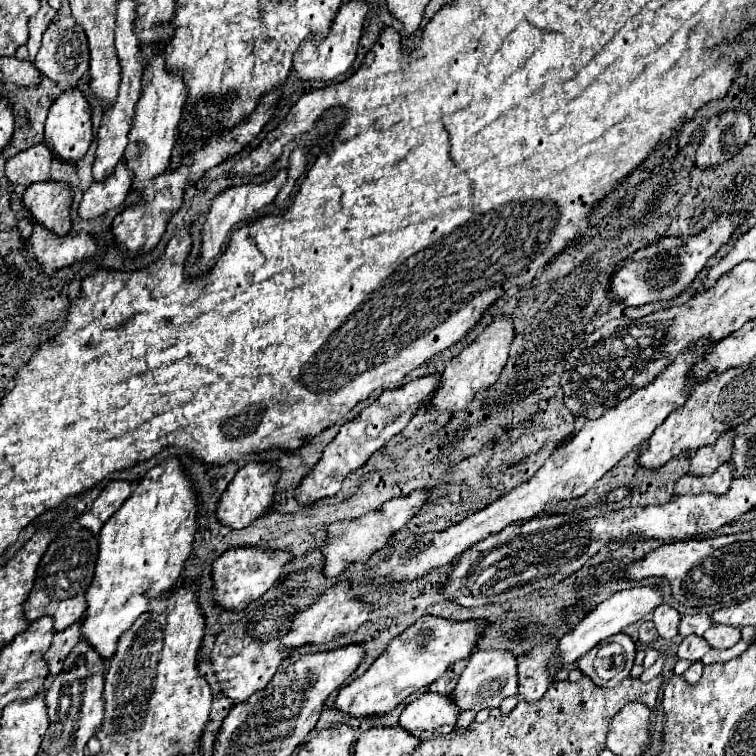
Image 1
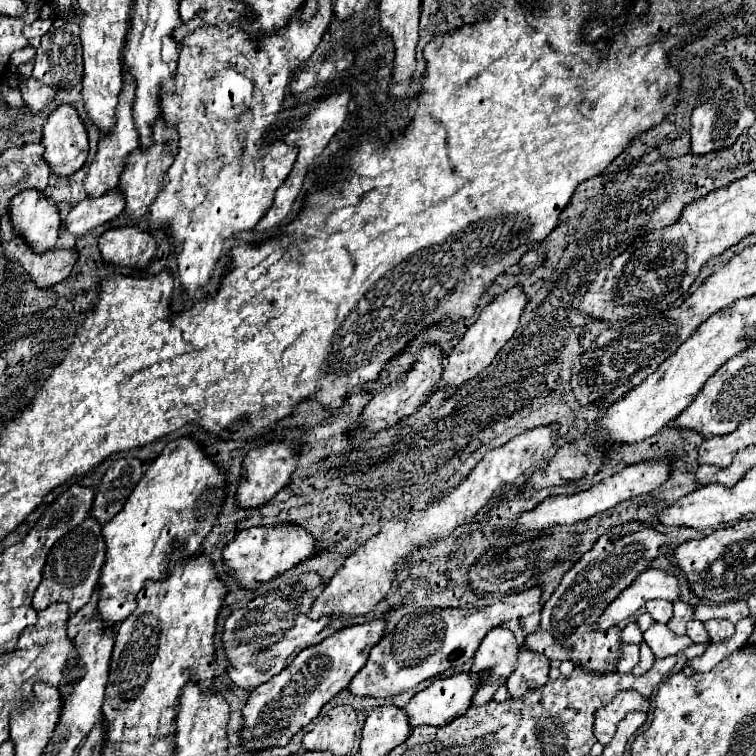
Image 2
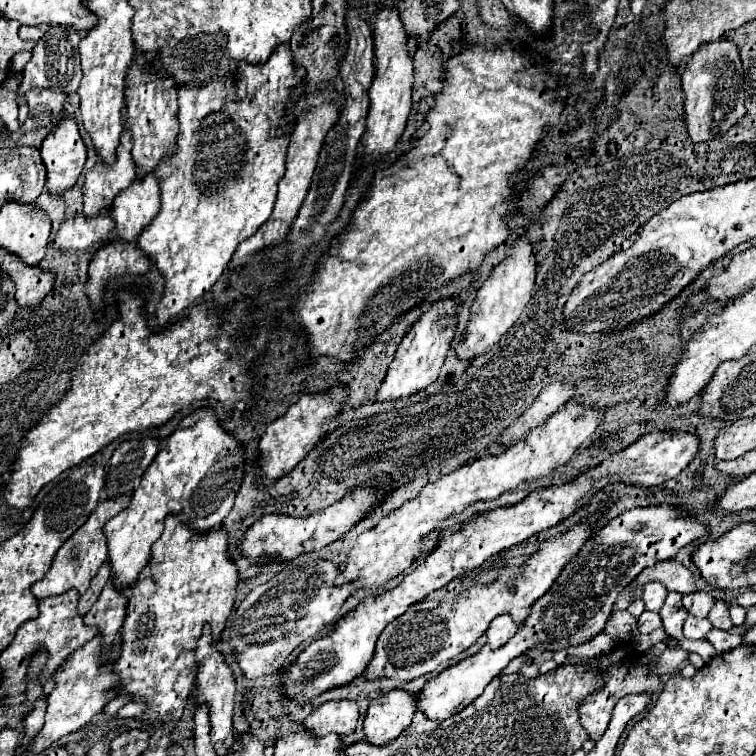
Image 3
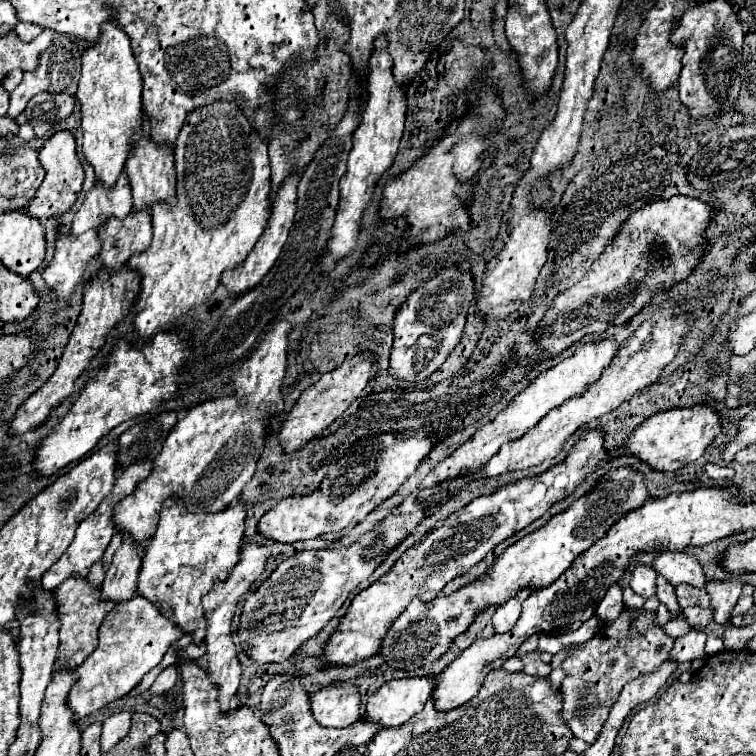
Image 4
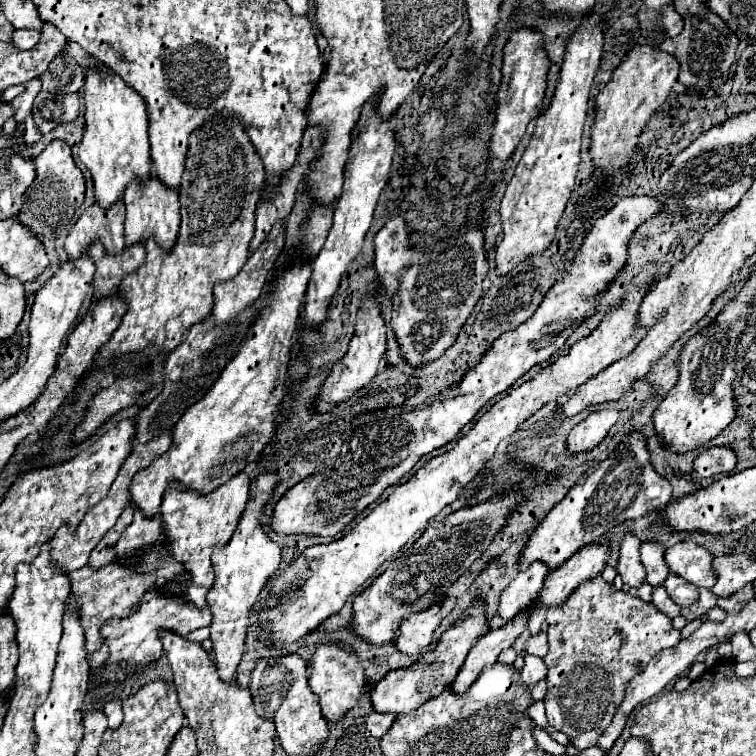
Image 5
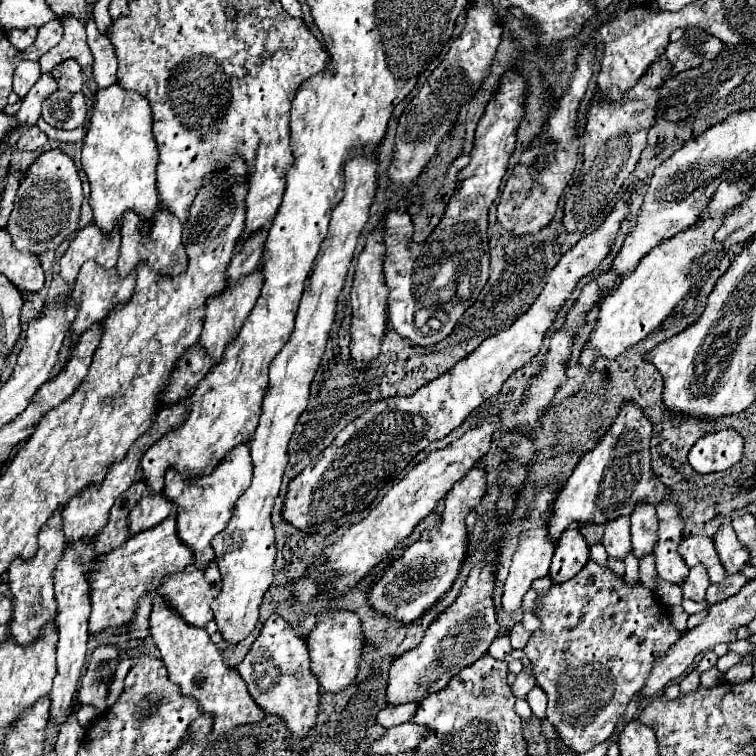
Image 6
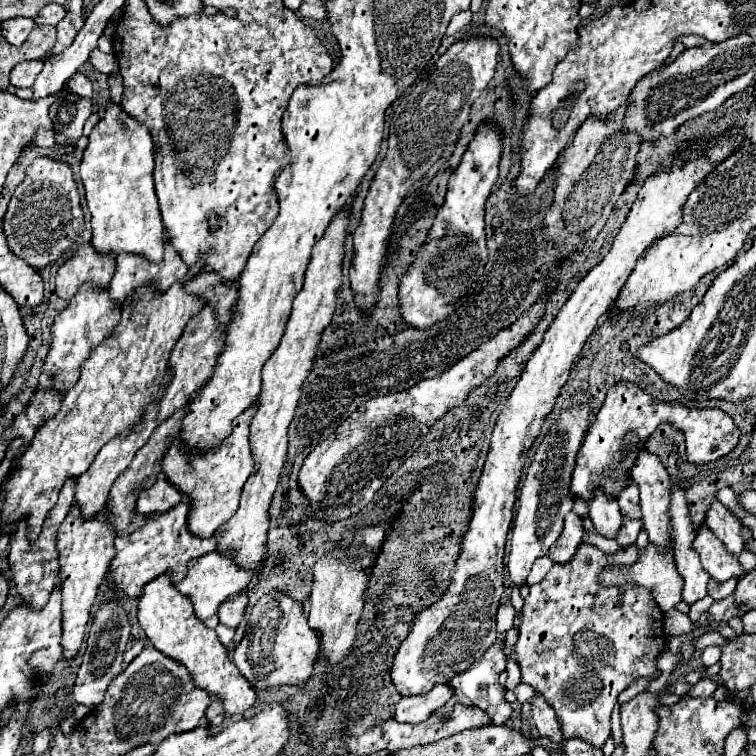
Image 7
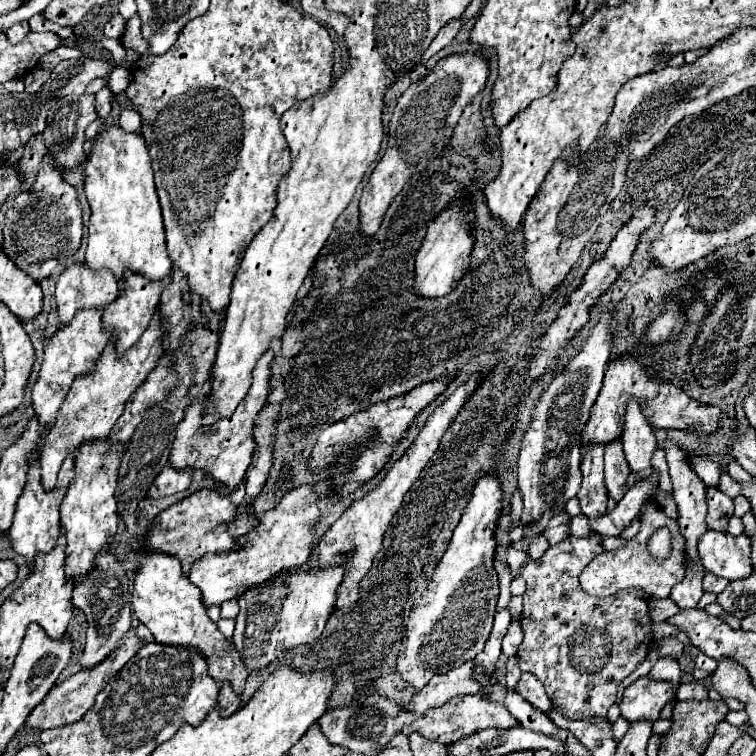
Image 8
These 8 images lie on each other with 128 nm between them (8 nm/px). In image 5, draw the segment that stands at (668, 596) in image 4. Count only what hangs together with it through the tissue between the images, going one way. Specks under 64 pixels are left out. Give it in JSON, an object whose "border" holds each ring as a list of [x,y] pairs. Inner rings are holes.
{"border":[[[642,542],[640,544],[640,562],[646,570],[646,582],[652,586],[660,586],[662,578],[668,574],[668,566],[664,560],[666,546],[660,542]]]}

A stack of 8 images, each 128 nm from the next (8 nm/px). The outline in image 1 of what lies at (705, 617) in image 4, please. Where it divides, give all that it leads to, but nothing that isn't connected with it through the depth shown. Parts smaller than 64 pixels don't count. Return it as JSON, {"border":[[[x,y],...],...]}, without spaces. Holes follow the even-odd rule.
{"border":[[[690,634],[690,636],[686,636],[686,638],[682,640],[682,644],[680,644],[676,656],[696,662],[696,660],[700,660],[708,650],[710,650],[710,646],[708,646],[708,642],[706,642],[702,636]]]}

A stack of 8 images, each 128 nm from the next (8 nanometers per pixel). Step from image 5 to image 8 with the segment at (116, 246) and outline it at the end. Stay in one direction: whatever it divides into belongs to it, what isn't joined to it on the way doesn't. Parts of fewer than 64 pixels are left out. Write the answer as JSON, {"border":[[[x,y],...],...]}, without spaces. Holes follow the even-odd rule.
{"border":[[[86,264],[68,266],[54,290],[56,306],[58,306],[58,322],[60,328],[70,324],[74,314],[82,308],[100,308],[104,310],[116,300],[118,282],[112,274],[92,274]]]}

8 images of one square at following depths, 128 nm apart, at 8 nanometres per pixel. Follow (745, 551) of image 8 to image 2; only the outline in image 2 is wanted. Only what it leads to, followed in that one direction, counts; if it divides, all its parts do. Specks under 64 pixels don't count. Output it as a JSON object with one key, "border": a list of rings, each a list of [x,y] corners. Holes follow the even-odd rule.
{"border":[[[650,568],[642,572],[600,616],[598,620],[598,630],[606,630],[620,620],[632,616],[636,610],[644,606],[644,602],[652,598],[664,598],[674,602],[680,598],[680,580],[666,570]]]}

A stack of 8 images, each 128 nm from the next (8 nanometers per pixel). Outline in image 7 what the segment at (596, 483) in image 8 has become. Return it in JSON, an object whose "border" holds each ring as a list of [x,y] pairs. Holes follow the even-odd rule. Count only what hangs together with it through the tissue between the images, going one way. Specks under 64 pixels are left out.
{"border":[[[594,488],[592,490],[592,498],[588,500],[588,510],[590,510],[590,518],[594,528],[608,538],[616,536],[616,530],[622,524],[622,512],[618,508],[618,502],[614,498],[610,498],[604,488]]]}

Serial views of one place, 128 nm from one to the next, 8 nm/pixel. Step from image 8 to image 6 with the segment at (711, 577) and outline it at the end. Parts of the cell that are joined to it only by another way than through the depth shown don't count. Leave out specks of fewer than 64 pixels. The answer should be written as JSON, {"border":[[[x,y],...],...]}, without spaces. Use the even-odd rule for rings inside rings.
{"border":[[[740,572],[738,574],[730,574],[722,582],[708,586],[708,590],[706,590],[706,602],[708,604],[722,602],[722,600],[734,596],[746,582],[748,582],[748,578],[744,574],[740,574]]]}

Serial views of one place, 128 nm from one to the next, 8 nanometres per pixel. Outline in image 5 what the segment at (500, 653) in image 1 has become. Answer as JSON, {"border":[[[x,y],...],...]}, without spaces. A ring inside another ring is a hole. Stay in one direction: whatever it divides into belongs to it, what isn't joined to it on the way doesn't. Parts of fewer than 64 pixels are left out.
{"border":[[[532,562],[532,566],[528,566],[526,570],[520,570],[518,576],[502,592],[498,614],[504,620],[512,620],[516,618],[516,614],[528,610],[528,606],[544,588],[546,574],[548,566],[544,562]]]}

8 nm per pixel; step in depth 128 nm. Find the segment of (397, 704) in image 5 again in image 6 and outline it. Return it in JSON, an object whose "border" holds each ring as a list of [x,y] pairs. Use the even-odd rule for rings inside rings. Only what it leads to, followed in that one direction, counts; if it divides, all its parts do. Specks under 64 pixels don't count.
{"border":[[[494,542],[484,554],[484,560],[470,570],[458,598],[428,626],[422,642],[392,662],[386,690],[386,698],[390,704],[406,704],[428,698],[428,694],[434,694],[436,690],[448,686],[452,676],[456,676],[462,668],[470,666],[488,652],[492,640],[498,636],[500,630],[492,598],[498,558],[500,542]]]}

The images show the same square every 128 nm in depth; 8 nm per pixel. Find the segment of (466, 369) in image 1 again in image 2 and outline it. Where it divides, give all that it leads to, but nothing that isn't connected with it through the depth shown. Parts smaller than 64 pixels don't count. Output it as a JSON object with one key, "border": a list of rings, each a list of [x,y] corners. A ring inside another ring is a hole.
{"border":[[[518,284],[502,294],[498,294],[490,304],[486,304],[478,316],[478,320],[468,326],[468,330],[464,332],[464,336],[460,338],[460,342],[454,346],[454,350],[448,356],[448,364],[444,368],[442,380],[444,384],[452,384],[452,386],[462,386],[466,380],[474,378],[478,372],[482,372],[492,358],[498,354],[498,350],[512,338],[514,330],[518,328],[518,320],[520,314],[526,306],[526,294],[524,288]]]}

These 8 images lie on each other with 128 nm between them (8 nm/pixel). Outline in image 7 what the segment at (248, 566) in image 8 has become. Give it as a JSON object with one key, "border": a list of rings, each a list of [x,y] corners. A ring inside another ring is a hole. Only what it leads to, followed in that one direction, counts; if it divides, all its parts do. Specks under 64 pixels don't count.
{"border":[[[210,552],[210,554],[204,554],[200,558],[194,558],[190,564],[188,564],[188,574],[182,582],[176,584],[176,588],[190,596],[192,604],[194,604],[194,610],[196,610],[196,616],[206,620],[210,618],[212,614],[218,612],[220,604],[244,590],[250,588],[252,584],[252,578],[256,578],[260,574],[260,568],[256,570],[244,570],[240,568],[234,560],[234,556],[228,556],[228,554],[220,554],[220,552]]]}

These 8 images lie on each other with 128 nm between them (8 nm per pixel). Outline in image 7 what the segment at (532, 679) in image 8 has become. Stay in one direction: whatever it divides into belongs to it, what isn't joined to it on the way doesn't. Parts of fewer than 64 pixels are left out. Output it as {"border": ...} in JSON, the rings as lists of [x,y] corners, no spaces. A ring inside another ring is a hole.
{"border":[[[536,690],[534,698],[530,700],[530,708],[532,708],[532,718],[534,718],[534,726],[538,728],[540,736],[550,738],[556,744],[560,744],[563,738],[563,734],[560,729],[560,724],[558,724],[558,718],[556,714],[546,702],[546,698],[542,696],[542,692]]]}

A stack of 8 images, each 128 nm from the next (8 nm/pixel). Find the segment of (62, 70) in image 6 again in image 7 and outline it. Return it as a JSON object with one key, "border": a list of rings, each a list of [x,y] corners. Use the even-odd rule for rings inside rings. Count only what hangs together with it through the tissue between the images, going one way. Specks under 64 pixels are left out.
{"border":[[[76,72],[76,74],[66,82],[66,86],[68,86],[74,94],[78,94],[78,96],[82,96],[82,98],[92,98],[92,94],[94,94],[92,82],[90,82],[84,74],[80,74],[80,72]]]}

